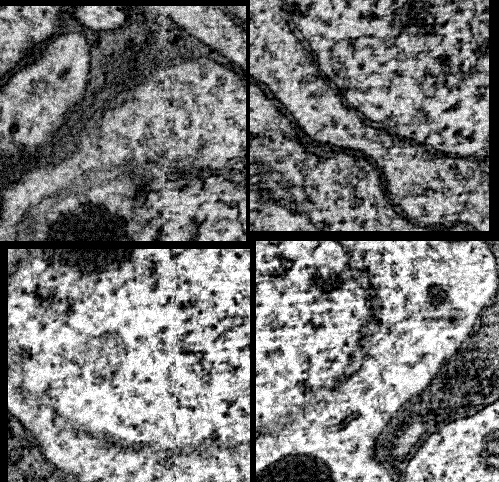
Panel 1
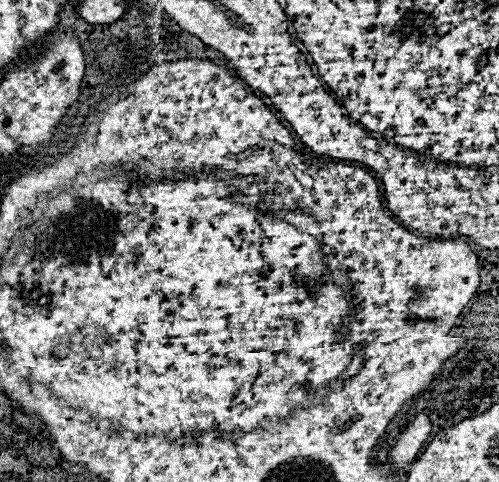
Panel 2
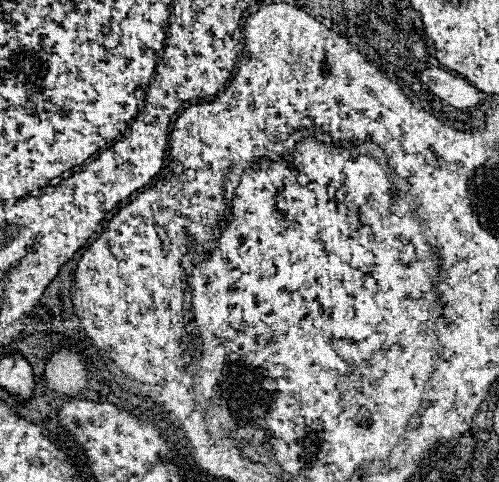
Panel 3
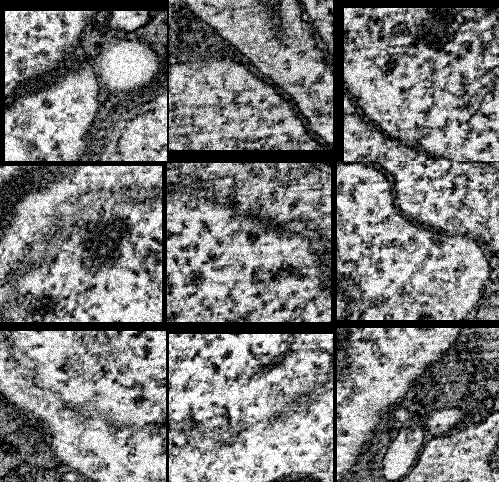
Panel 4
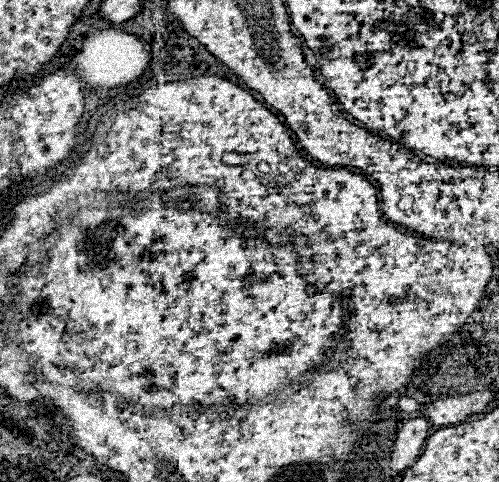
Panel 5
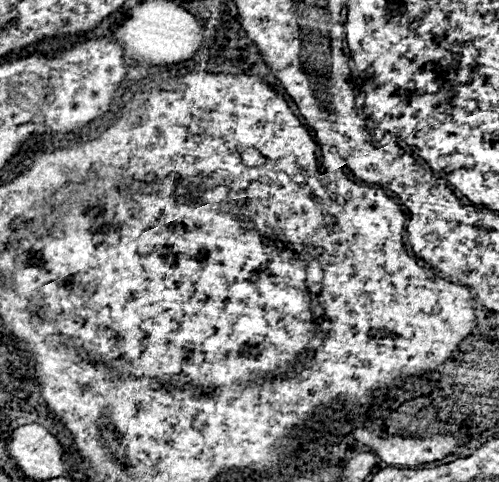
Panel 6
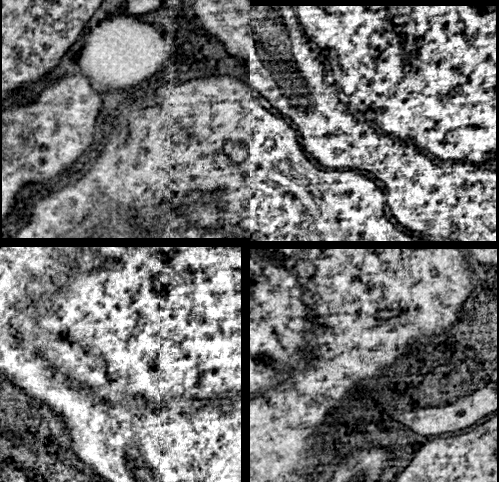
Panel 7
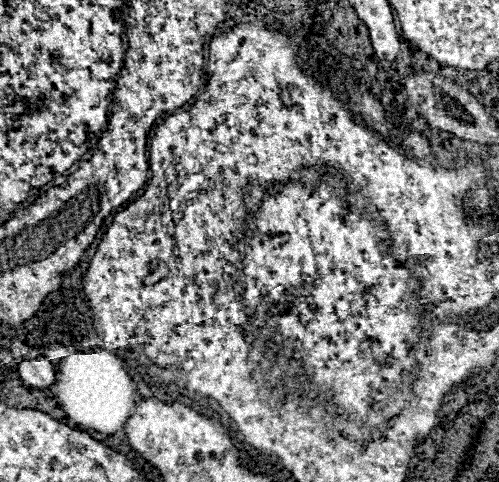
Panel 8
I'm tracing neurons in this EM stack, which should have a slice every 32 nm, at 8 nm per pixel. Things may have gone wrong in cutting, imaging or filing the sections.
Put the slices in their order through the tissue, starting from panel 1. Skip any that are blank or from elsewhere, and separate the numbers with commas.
1, 2, 3, 4, 5, 6, 7, 8

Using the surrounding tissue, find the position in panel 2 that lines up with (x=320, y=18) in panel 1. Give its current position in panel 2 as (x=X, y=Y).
(x=320, y=29)

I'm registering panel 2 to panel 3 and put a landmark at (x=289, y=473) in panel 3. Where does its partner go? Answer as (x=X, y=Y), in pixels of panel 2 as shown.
(x=6, y=276)

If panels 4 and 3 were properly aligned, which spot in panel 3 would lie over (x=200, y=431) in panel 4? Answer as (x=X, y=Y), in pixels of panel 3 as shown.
(x=428, y=290)

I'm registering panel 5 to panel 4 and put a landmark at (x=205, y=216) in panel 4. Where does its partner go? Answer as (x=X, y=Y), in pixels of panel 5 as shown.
(x=197, y=219)

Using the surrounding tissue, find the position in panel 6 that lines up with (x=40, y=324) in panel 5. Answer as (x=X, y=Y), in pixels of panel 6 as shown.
(x=27, y=272)

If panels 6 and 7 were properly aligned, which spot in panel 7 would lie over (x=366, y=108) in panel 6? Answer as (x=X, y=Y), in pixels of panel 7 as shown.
(x=336, y=84)

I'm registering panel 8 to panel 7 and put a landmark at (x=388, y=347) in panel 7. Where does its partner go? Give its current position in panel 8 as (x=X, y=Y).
(x=317, y=91)

